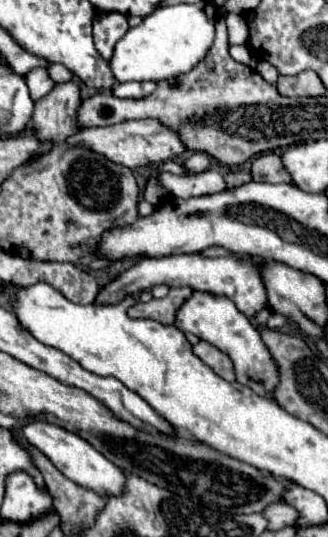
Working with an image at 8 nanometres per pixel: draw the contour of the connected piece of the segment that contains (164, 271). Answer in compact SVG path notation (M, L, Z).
M199 253L193 255L169 255L165 259L141 259L131 269L117 275L113 281L109 281L105 287L99 289L95 303L117 303L117 299L125 299L125 295L135 295L141 291L149 291L155 285L169 285L169 287L191 287L195 291L207 291L213 295L225 295L229 297L241 313L247 317L259 313L267 305L265 287L259 277L259 267L255 261L249 261L241 255L229 255L229 257L217 257L209 259Z

